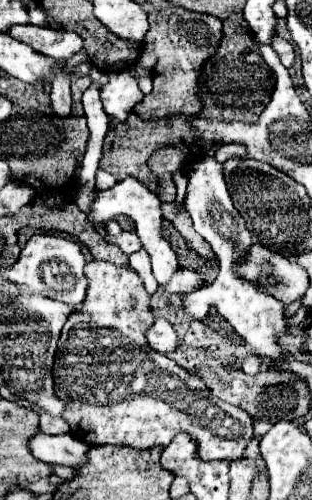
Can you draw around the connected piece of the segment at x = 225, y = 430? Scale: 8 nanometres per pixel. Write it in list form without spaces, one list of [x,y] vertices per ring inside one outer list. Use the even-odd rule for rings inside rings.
[[[91,261],[85,265],[85,275],[89,279],[87,297],[81,305],[81,311],[71,315],[59,337],[55,363],[53,363],[53,383],[55,395],[65,401],[63,419],[69,423],[73,437],[87,445],[117,445],[133,449],[149,449],[153,445],[167,447],[177,433],[189,433],[197,439],[199,457],[203,461],[241,459],[247,443],[253,439],[253,419],[235,405],[229,405],[217,399],[207,385],[179,367],[169,357],[153,351],[145,339],[145,331],[155,323],[149,295],[143,289],[143,281],[129,267],[117,267],[107,261]],[[133,395],[149,395],[159,399],[159,407],[143,403],[139,409],[131,409]]]

